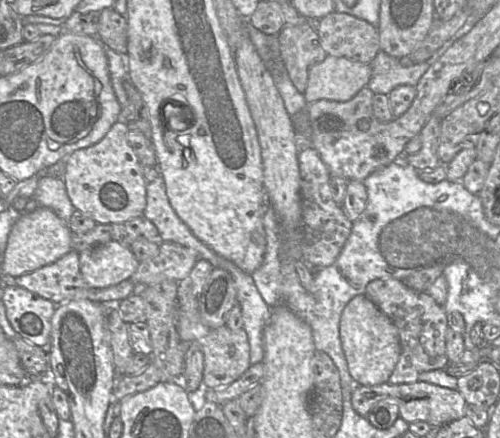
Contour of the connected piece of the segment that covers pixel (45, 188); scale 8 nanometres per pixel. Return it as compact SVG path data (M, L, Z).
M42 177L33 195L38 206L53 210L67 225L76 210L72 205L62 178Z

